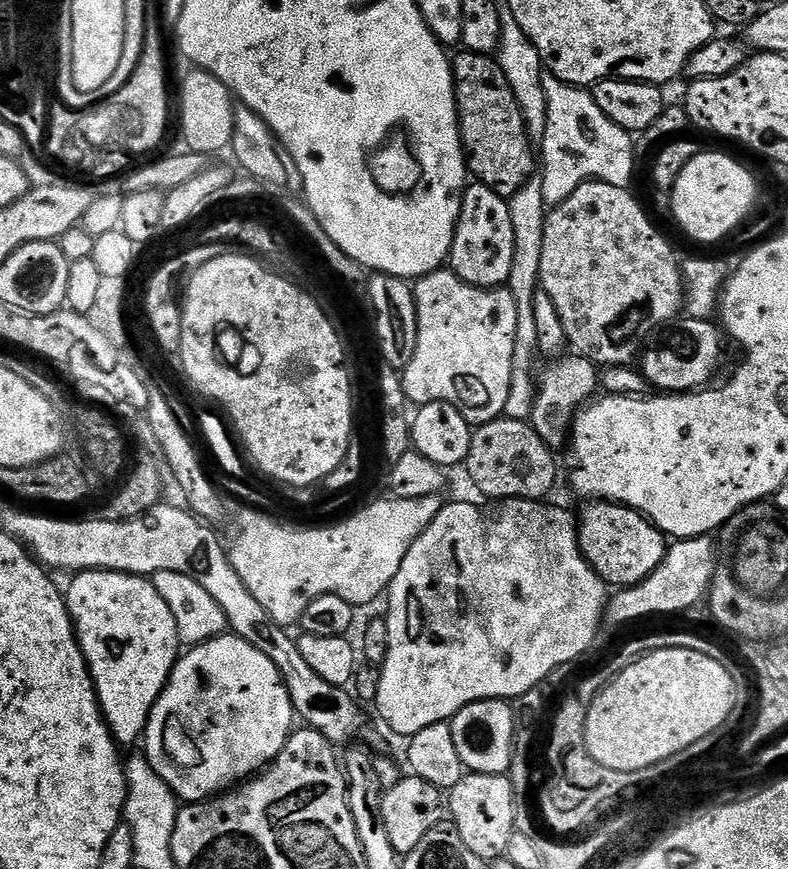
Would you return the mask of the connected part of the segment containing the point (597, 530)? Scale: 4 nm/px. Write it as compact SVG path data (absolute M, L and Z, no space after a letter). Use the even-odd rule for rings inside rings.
M588 502L583 506L578 512L580 549L605 584L616 590L632 588L658 570L670 544L647 516L615 502Z

